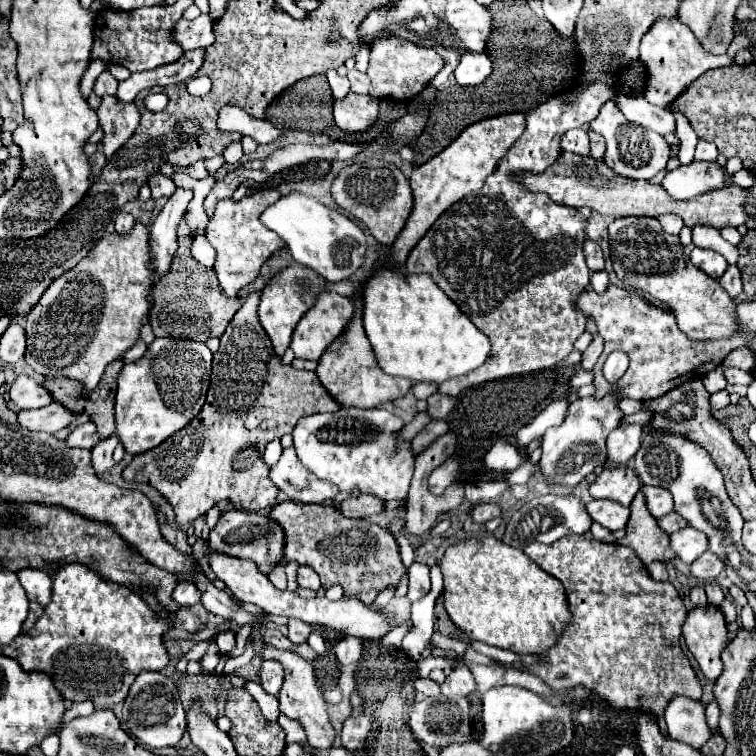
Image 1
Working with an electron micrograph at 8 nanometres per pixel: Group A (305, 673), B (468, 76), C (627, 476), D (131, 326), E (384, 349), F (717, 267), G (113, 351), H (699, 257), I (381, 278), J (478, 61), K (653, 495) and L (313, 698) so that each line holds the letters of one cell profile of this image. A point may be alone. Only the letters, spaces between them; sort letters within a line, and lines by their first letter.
A L
B J
C
D G
E I
F H
K

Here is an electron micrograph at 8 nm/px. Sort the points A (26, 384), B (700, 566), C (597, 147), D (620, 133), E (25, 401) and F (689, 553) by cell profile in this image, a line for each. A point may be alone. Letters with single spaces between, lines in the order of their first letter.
A E
B
C
D
F

